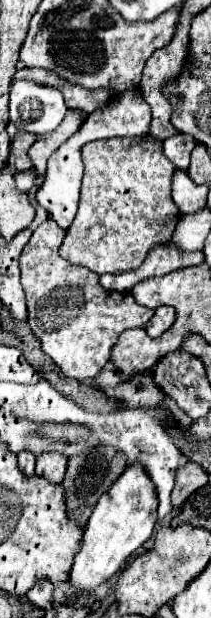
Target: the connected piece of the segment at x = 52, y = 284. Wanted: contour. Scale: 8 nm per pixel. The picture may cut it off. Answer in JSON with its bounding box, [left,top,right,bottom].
[19,219,155,381]

